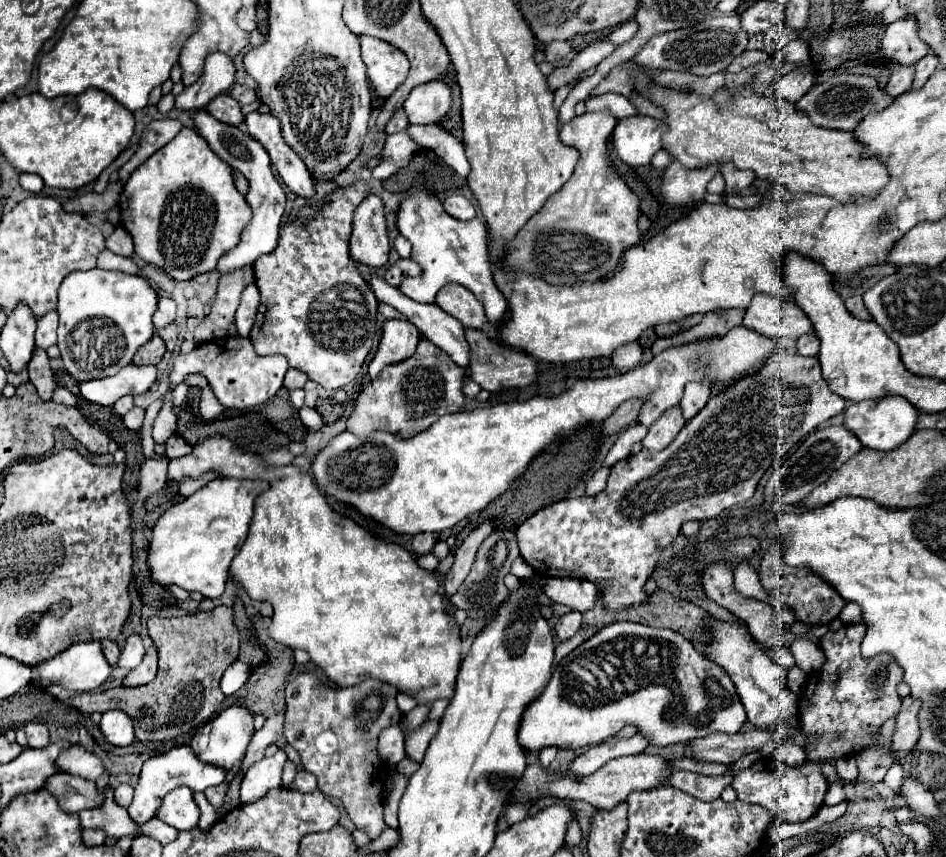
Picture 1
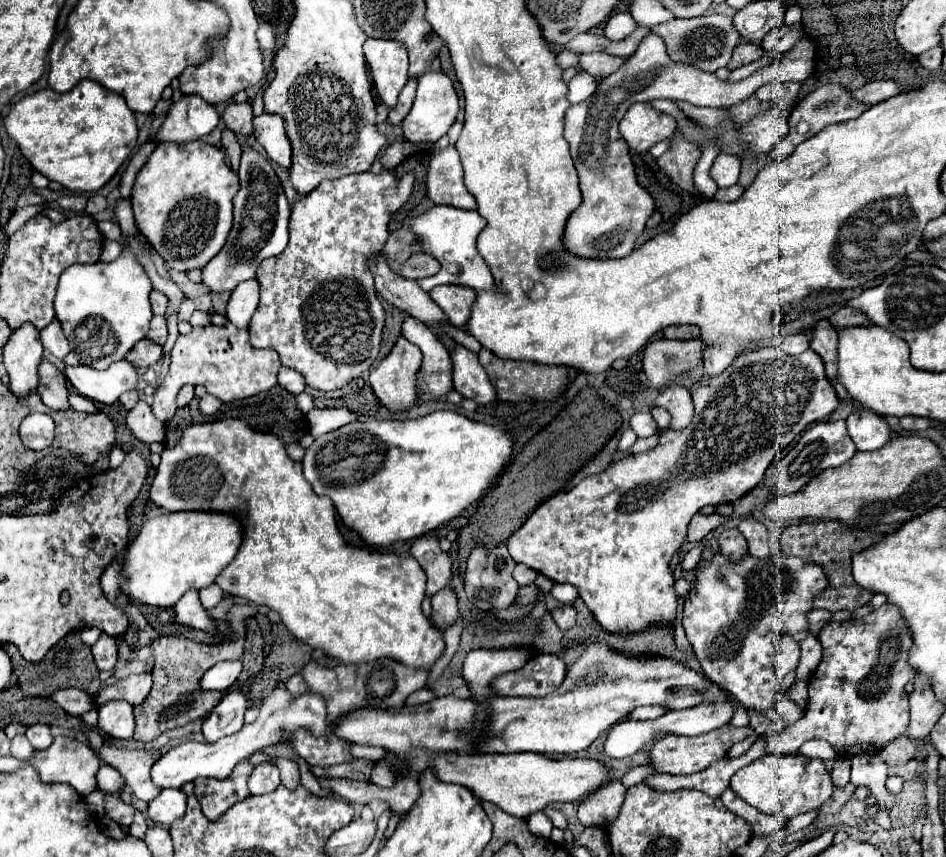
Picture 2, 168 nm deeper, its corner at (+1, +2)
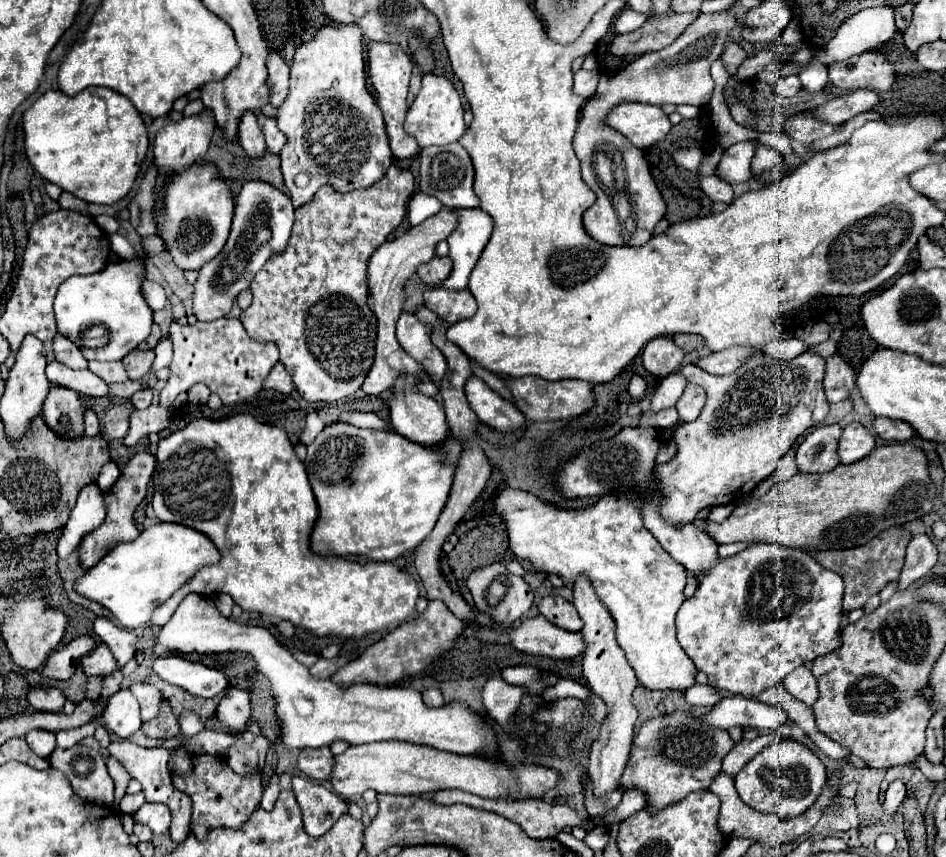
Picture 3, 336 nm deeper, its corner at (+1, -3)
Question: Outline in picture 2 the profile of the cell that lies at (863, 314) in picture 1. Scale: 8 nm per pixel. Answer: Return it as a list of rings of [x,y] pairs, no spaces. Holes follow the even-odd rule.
[[[841,307],[839,311],[835,311],[831,317],[829,317],[831,325],[835,329],[841,329],[841,327],[859,327],[859,325],[865,325],[867,323],[867,317],[859,315],[857,309],[849,309],[849,307]]]

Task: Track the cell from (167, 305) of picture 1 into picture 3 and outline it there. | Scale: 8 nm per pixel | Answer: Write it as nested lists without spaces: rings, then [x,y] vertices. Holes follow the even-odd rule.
[[[151,280],[143,282],[143,298],[145,298],[145,302],[149,304],[149,308],[153,312],[159,312],[167,302],[165,290],[157,282],[151,282]]]

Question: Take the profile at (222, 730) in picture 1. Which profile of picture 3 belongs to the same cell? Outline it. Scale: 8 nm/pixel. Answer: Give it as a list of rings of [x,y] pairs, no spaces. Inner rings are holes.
[[[227,688],[225,696],[221,698],[217,712],[217,720],[227,726],[231,732],[241,734],[251,718],[251,708],[249,708],[249,694],[239,688]]]

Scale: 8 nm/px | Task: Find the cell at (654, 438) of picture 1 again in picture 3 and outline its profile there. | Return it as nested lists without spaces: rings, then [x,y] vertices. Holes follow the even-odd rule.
[[[687,384],[685,392],[677,400],[677,412],[681,422],[693,422],[705,406],[705,390],[695,384]]]

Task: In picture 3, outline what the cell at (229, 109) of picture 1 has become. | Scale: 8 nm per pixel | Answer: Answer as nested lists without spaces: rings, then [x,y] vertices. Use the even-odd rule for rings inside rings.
[[[245,112],[239,122],[239,146],[245,150],[249,158],[261,158],[265,152],[265,140],[257,126],[257,114]]]

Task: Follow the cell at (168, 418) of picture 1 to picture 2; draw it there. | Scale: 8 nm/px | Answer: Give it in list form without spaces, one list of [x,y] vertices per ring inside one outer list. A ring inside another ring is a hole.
[[[231,321],[223,327],[217,327],[213,323],[205,327],[193,327],[189,335],[179,335],[175,347],[171,349],[169,373],[153,395],[153,413],[163,423],[169,421],[177,411],[175,397],[179,389],[187,383],[205,385],[207,393],[215,395],[221,401],[237,401],[257,395],[261,391],[269,391],[277,385],[279,367],[281,361],[277,351],[251,347],[249,333],[245,329],[235,327]]]

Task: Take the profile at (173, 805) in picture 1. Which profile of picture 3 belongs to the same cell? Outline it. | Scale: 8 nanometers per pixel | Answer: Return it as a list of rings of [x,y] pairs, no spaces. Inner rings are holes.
[[[145,802],[133,818],[137,822],[149,826],[159,836],[159,834],[169,832],[169,824],[173,820],[173,814],[169,812],[169,808],[165,808],[165,804],[149,804],[149,802]]]

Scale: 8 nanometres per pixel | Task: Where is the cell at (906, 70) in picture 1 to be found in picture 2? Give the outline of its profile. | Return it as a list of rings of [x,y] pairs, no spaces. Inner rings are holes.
[[[871,81],[863,85],[861,89],[853,91],[853,99],[865,105],[877,105],[881,101],[887,101],[899,93],[899,85],[893,81]]]

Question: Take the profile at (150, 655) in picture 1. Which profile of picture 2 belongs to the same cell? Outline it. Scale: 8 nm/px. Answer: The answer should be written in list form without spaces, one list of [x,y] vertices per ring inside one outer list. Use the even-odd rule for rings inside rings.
[[[141,673],[141,675],[129,675],[125,679],[119,679],[111,685],[101,685],[99,693],[93,697],[93,705],[99,707],[111,699],[123,699],[129,701],[131,705],[141,705],[149,691],[151,691],[151,675]]]

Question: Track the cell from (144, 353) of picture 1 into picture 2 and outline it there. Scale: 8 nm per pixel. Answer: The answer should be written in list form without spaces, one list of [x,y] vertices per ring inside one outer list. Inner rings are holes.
[[[151,339],[139,341],[127,355],[125,361],[129,361],[133,367],[151,367],[161,359],[161,345],[153,343]]]

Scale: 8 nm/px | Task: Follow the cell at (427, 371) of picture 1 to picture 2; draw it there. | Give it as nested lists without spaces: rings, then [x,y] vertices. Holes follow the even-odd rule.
[[[407,317],[403,321],[401,335],[417,345],[423,353],[423,365],[417,375],[417,391],[421,391],[419,403],[429,403],[447,395],[453,389],[451,357],[439,337],[413,317]]]

